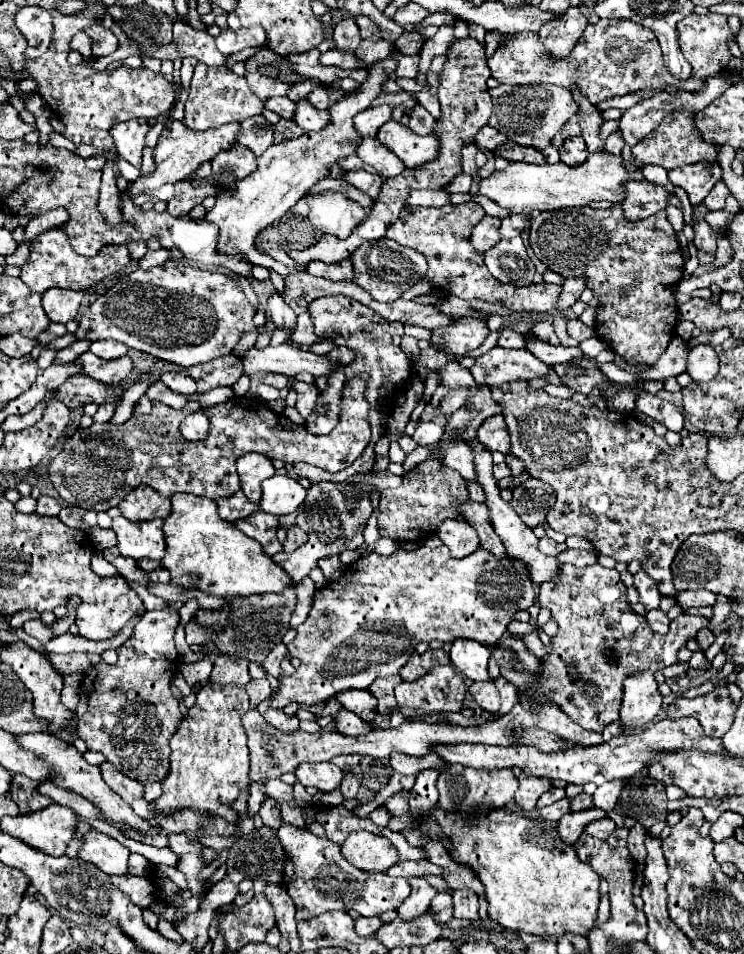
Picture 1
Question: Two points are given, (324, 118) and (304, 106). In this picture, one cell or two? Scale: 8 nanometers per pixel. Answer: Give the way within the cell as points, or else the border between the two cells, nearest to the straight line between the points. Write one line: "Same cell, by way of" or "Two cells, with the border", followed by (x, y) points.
Same cell, by way of (315, 118)

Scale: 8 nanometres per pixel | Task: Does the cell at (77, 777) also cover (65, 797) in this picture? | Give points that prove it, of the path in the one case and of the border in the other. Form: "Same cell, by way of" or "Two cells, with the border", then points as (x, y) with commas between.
Two cells, with the border (51, 780), (57, 786), (71, 789), (83, 796), (83, 798), (86, 798), (88, 803), (94, 804), (95, 808), (100, 810), (102, 819)

